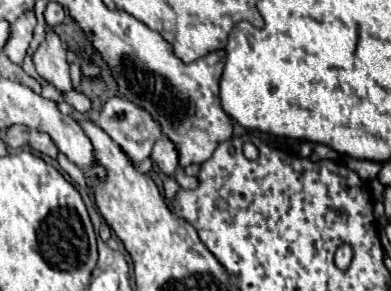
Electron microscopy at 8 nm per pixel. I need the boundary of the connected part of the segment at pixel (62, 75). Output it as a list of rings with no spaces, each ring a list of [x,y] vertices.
[[[52,28],[46,30],[44,42],[34,50],[32,62],[34,62],[40,78],[48,80],[56,90],[66,92],[72,88],[70,74],[68,74],[66,50],[60,42],[60,36]]]

